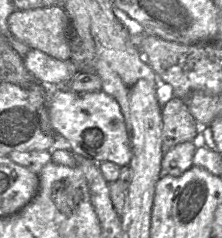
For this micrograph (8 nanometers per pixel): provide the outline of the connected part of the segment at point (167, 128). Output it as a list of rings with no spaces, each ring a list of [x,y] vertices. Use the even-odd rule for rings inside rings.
[[[177,97],[161,105],[161,118],[163,153],[177,144],[196,139],[202,126]]]

